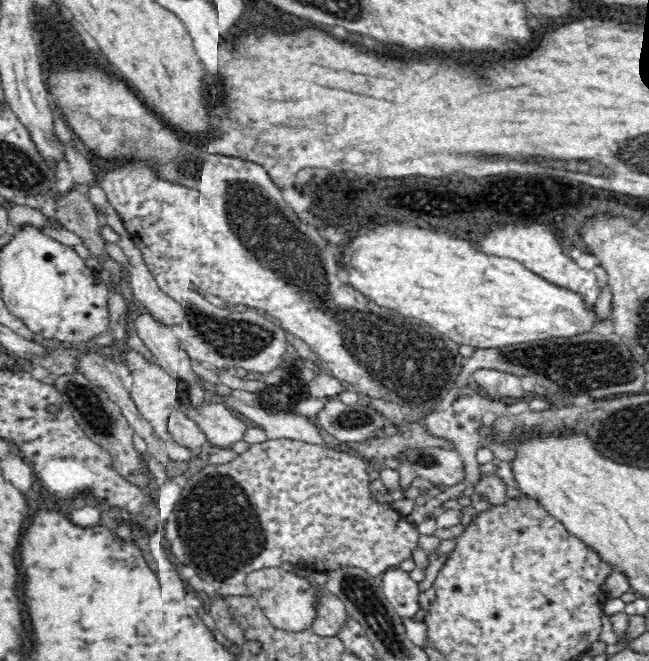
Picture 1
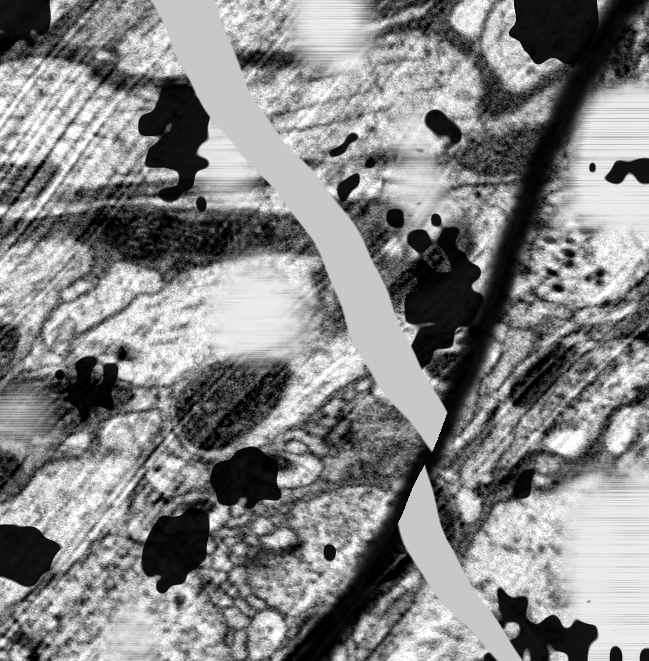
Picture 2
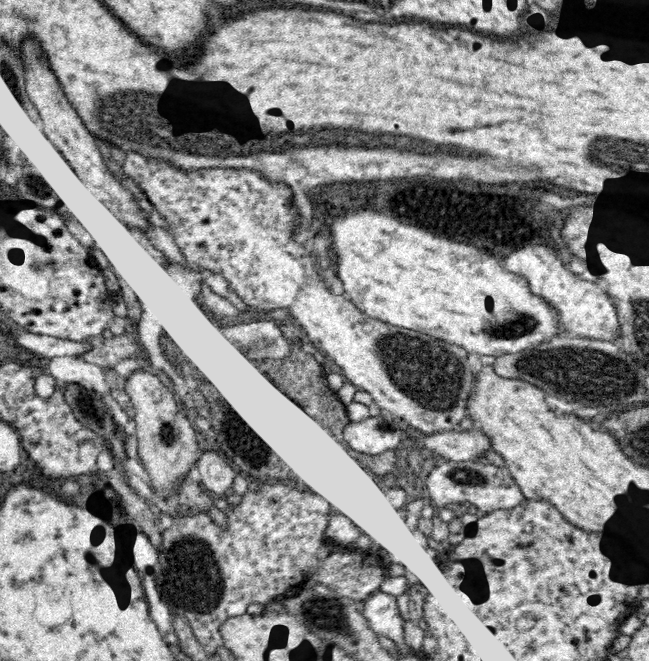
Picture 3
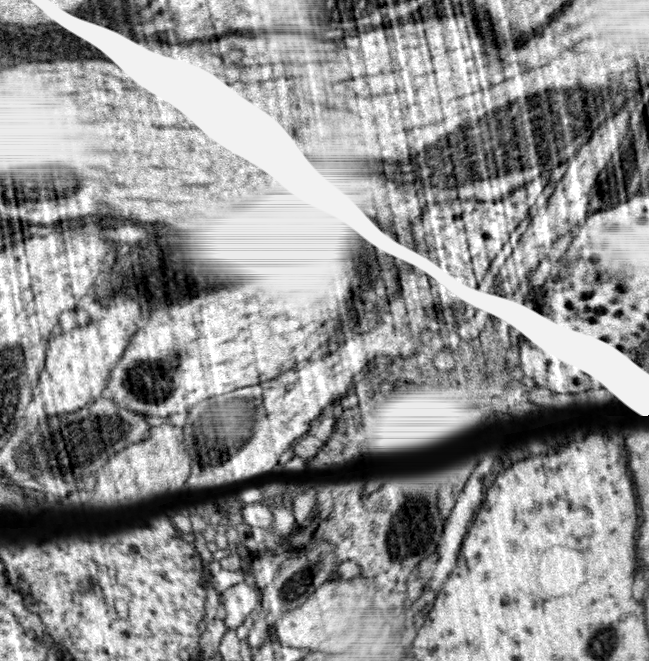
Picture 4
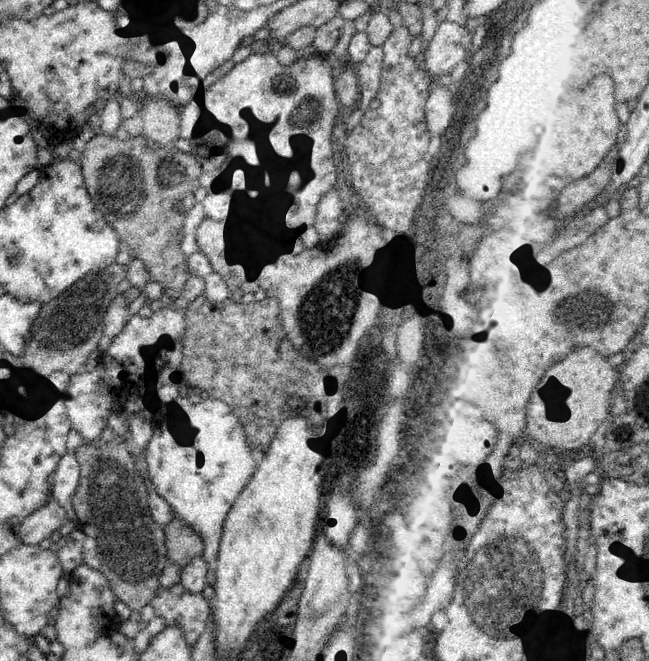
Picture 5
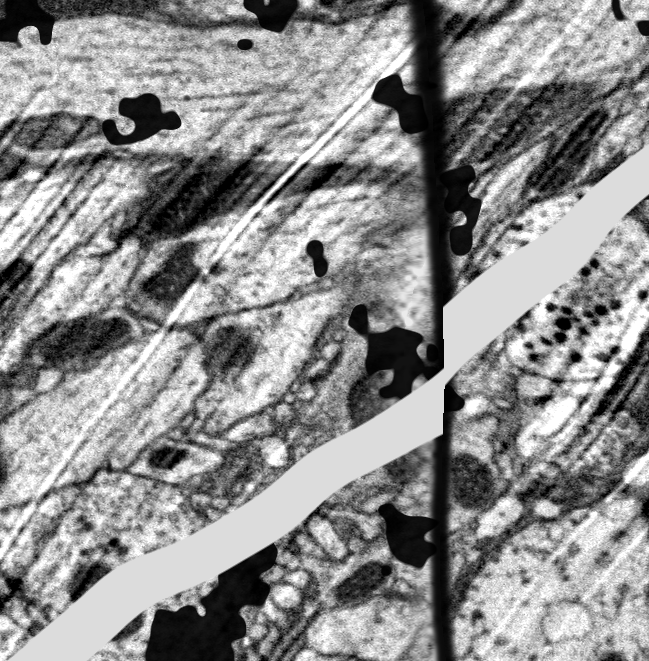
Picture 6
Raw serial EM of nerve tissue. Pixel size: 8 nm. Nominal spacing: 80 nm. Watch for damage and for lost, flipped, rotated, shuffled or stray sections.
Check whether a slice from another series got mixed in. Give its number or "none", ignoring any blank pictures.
5

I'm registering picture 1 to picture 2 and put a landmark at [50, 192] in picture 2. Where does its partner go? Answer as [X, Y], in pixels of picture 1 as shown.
[601, 162]

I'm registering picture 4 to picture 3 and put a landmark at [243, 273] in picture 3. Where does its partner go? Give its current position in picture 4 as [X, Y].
[426, 322]

